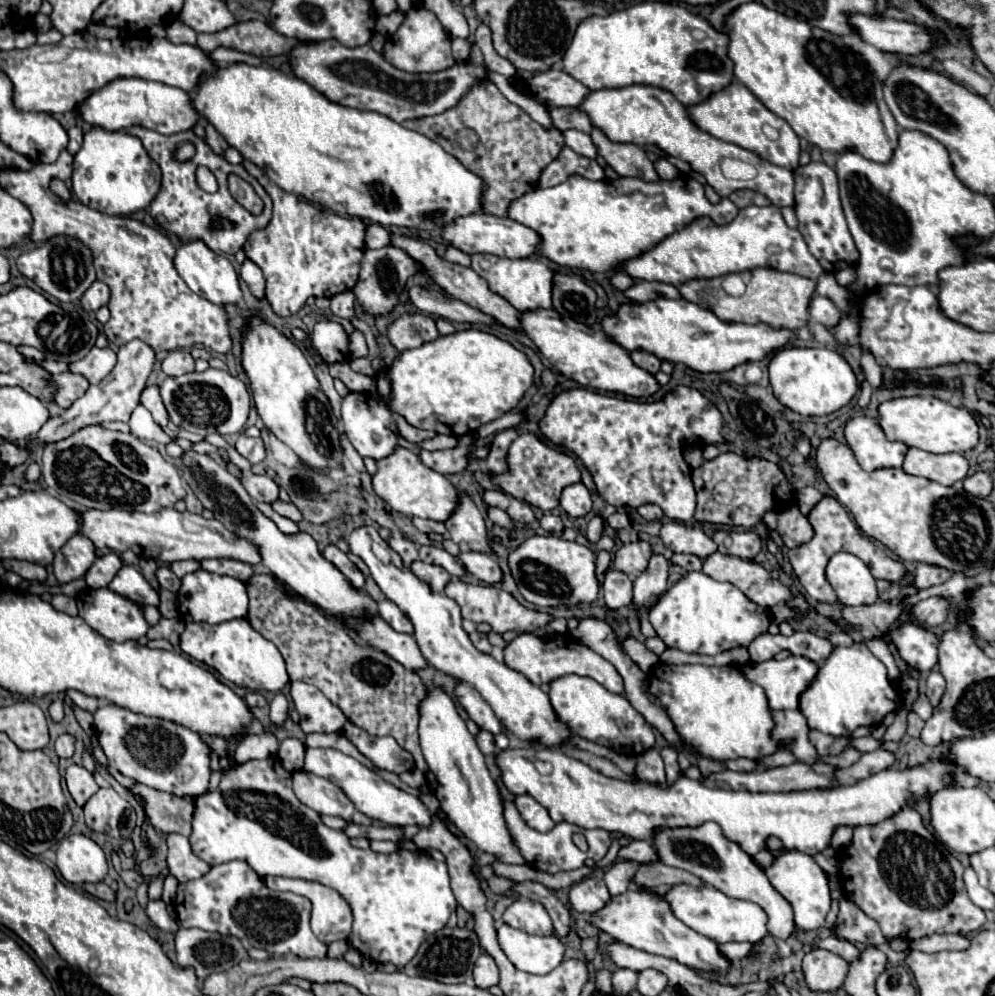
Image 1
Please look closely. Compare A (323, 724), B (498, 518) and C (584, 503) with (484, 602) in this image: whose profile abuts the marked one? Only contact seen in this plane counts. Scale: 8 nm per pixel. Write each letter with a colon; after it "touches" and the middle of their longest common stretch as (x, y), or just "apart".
A: apart
B: apart
C: apart

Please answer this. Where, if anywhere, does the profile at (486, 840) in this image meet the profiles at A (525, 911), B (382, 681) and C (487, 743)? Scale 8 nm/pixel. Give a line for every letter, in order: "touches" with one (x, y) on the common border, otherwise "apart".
A: apart
B: touches (418, 733)
C: touches (478, 747)

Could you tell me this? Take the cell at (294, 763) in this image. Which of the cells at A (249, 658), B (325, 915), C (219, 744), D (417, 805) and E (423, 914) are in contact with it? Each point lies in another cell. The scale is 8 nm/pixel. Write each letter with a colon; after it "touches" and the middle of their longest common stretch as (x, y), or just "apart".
A: apart
B: apart
C: apart
D: touches (304, 758)
E: touches (283, 765)

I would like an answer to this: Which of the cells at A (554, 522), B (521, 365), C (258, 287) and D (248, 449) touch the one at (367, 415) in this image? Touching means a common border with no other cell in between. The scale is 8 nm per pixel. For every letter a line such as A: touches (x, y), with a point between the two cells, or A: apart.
A: apart
B: touches (388, 407)
C: apart
D: apart

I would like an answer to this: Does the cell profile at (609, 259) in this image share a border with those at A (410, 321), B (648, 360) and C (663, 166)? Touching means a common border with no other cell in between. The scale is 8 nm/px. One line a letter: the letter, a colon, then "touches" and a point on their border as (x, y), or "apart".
A: apart
B: apart
C: touches (670, 179)

